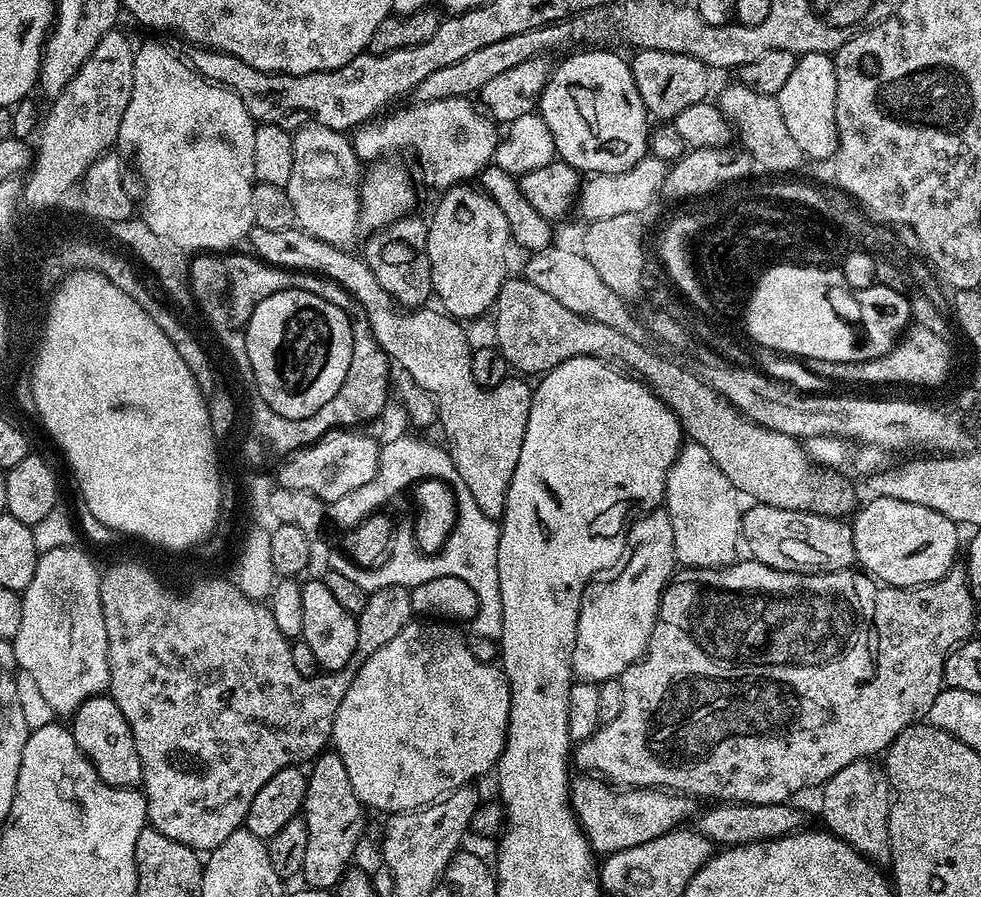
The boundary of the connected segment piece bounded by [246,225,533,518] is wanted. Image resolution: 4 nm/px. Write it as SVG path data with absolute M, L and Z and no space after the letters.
M253 225L247 235L247 241L254 248L253 253L265 263L279 268L290 268L293 271L315 272L329 280L335 280L349 292L366 310L366 319L370 322L370 330L374 330L374 338L378 338L378 346L386 350L393 365L410 370L414 382L422 386L422 390L432 393L436 399L436 415L438 428L444 431L443 443L451 456L462 482L474 497L474 502L490 517L503 517L508 487L514 478L514 470L518 466L518 454L522 454L522 442L526 434L526 422L530 418L533 389L529 381L524 378L509 378L493 388L483 388L474 382L474 374L470 370L470 362L474 351L474 344L468 341L464 333L465 325L457 322L443 310L432 306L421 306L415 310L401 310L396 301L382 286L378 286L378 278L374 278L374 270L359 255L352 250L334 247L332 244L314 238L298 226L286 230L270 231Z

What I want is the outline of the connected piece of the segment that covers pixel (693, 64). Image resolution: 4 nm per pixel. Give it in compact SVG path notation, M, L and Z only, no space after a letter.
M640 50L631 57L632 77L638 86L638 94L642 94L642 102L649 117L660 122L672 122L686 106L705 103L708 96L707 64L698 62L698 58L690 58L686 54L670 54L666 50Z

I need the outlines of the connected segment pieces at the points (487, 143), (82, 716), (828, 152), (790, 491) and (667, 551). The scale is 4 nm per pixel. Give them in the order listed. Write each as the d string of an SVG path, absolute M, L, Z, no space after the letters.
M451 96L429 104L413 103L385 120L365 122L350 136L356 157L360 162L376 162L396 154L392 152L413 152L420 156L420 172L430 187L447 190L471 181L493 163L498 143L497 125L472 102L467 96Z
M101 694L91 696L78 710L70 717L70 727L72 737L76 745L82 750L82 754L94 766L98 778L115 788L135 788L139 789L142 784L142 762L138 758L138 746L134 746L134 734L130 734L130 726L126 718L122 718L122 710L112 701L111 695Z
M807 52L805 56L797 59L790 78L786 78L786 86L776 95L776 106L782 110L782 118L786 121L786 127L790 129L794 142L802 146L805 157L809 161L831 161L836 155L838 138L838 126L836 125L836 62L827 52Z
M523 278L512 279L505 279L494 305L494 313L496 312L494 344L508 360L509 369L516 371L517 368L520 371L517 373L528 378L536 378L575 356L598 358L603 364L609 364L619 372L643 380L649 390L676 415L683 435L691 443L702 446L702 450L706 450L706 454L710 454L710 458L718 462L718 470L722 470L722 474L726 474L726 478L730 478L730 482L734 482L734 486L745 492L755 503L778 506L778 510L813 512L819 516L837 518L847 517L849 515L847 512L851 513L857 507L856 492L852 489L851 482L846 477L840 476L844 474L815 463L809 456L807 447L790 434L778 434L778 430L770 430L746 418L725 396L719 396L705 377L703 380L702 377L695 376L690 369L675 364L670 357L663 356L660 352L651 352L644 340L629 338L627 334L614 330L614 326L606 326L606 322L594 322L590 318L574 314L574 310L566 310L566 306L562 306L558 298L546 294L546 290L538 290L538 286L534 286L530 281Z
M653 510L643 513L639 518L640 521L637 519L631 525L630 551L622 567L615 573L617 576L613 580L600 578L584 585L578 614L578 634L572 655L572 675L577 681L617 679L648 648L664 587L677 571L678 561L674 526L670 526L667 511Z

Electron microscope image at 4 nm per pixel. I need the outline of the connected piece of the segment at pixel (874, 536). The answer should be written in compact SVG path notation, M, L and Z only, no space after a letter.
M898 498L869 499L864 509L855 513L856 520L851 521L854 534L856 564L874 580L888 584L892 588L921 588L924 584L933 584L941 580L957 563L956 551L961 551L962 540L958 526L950 518L938 514L938 510L926 510L926 506L914 506L914 502L901 502Z

